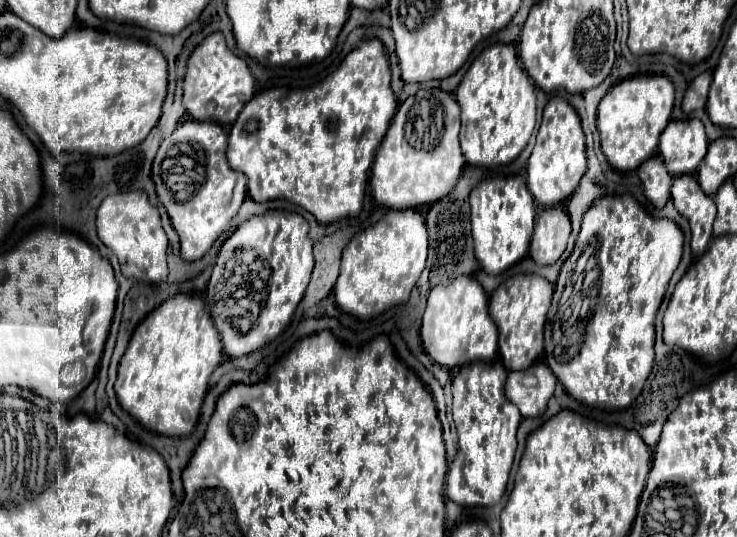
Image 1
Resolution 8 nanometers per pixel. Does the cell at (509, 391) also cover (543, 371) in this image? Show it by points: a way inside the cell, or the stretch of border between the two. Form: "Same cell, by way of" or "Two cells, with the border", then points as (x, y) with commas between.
Same cell, by way of (521, 374)

